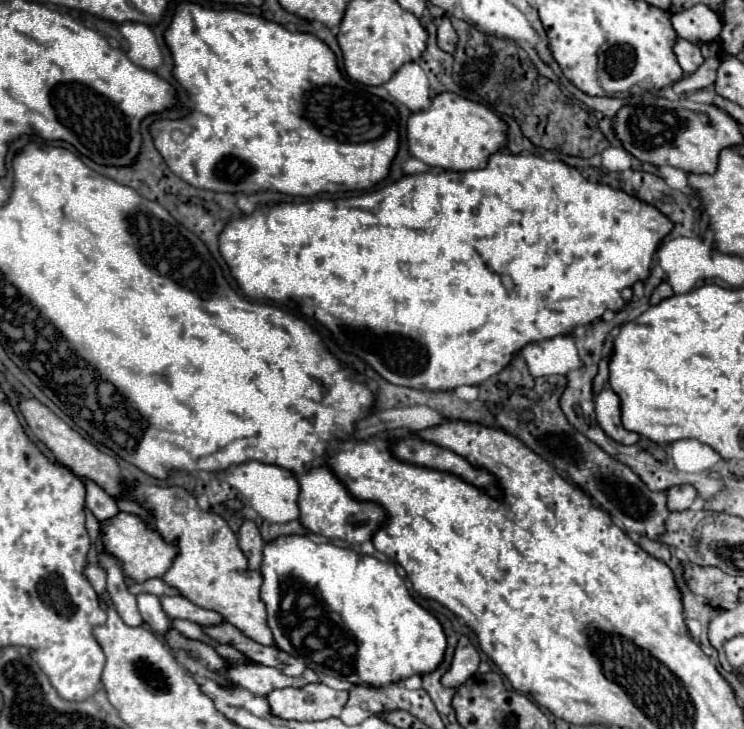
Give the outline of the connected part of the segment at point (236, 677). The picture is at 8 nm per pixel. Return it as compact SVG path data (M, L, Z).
M238 665L238 667L230 667L226 671L226 677L232 679L236 685L248 689L254 695L266 695L272 689L280 689L280 687L300 687L306 683L314 683L318 681L314 671L306 671L302 679L292 679L286 677L280 669L276 667L264 667L264 665Z

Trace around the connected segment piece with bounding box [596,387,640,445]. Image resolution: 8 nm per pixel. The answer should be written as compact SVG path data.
M602 389L598 395L596 395L596 419L598 419L598 425L604 429L604 433L622 443L622 445L634 445L638 443L640 435L634 433L634 431L626 431L622 427L622 421L620 421L622 413L620 413L620 397L610 389Z

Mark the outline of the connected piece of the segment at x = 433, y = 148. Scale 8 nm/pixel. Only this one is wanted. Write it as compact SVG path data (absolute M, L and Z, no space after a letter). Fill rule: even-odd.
M440 93L432 99L430 109L412 113L408 119L410 153L428 163L450 171L470 171L486 167L488 157L504 147L508 125L486 105L464 99L456 93Z

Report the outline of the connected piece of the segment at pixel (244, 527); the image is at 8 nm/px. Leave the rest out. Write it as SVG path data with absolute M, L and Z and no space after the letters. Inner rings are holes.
M244 521L238 529L238 541L240 541L240 549L248 559L248 567L250 569L258 569L262 563L262 547L264 541L260 537L260 531L256 527L254 521Z

